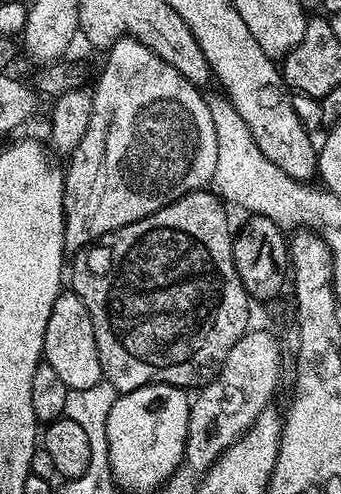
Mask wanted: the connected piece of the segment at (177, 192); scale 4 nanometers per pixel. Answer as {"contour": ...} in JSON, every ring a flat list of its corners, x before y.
{"contour":[[124,36,123,39,115,41,113,47,108,49,105,60,105,69,101,72,101,77,97,80,97,88,92,89,93,109,91,110,91,122,87,122,87,134,79,142,79,146,68,157,69,168,64,169,65,173,65,247,70,253,76,254,83,248,89,247,94,240,100,240,109,232,114,232,117,228,127,226,131,222,139,222,151,214,155,214,160,208,167,207,171,202,175,202,187,195,188,192,200,192,208,189,213,183,215,174,215,162,219,154,217,145,217,135,215,134,215,122,211,118,208,99,203,95,202,89,183,78,175,66,163,62,147,46,143,46,141,40,134,40,131,36]]}

